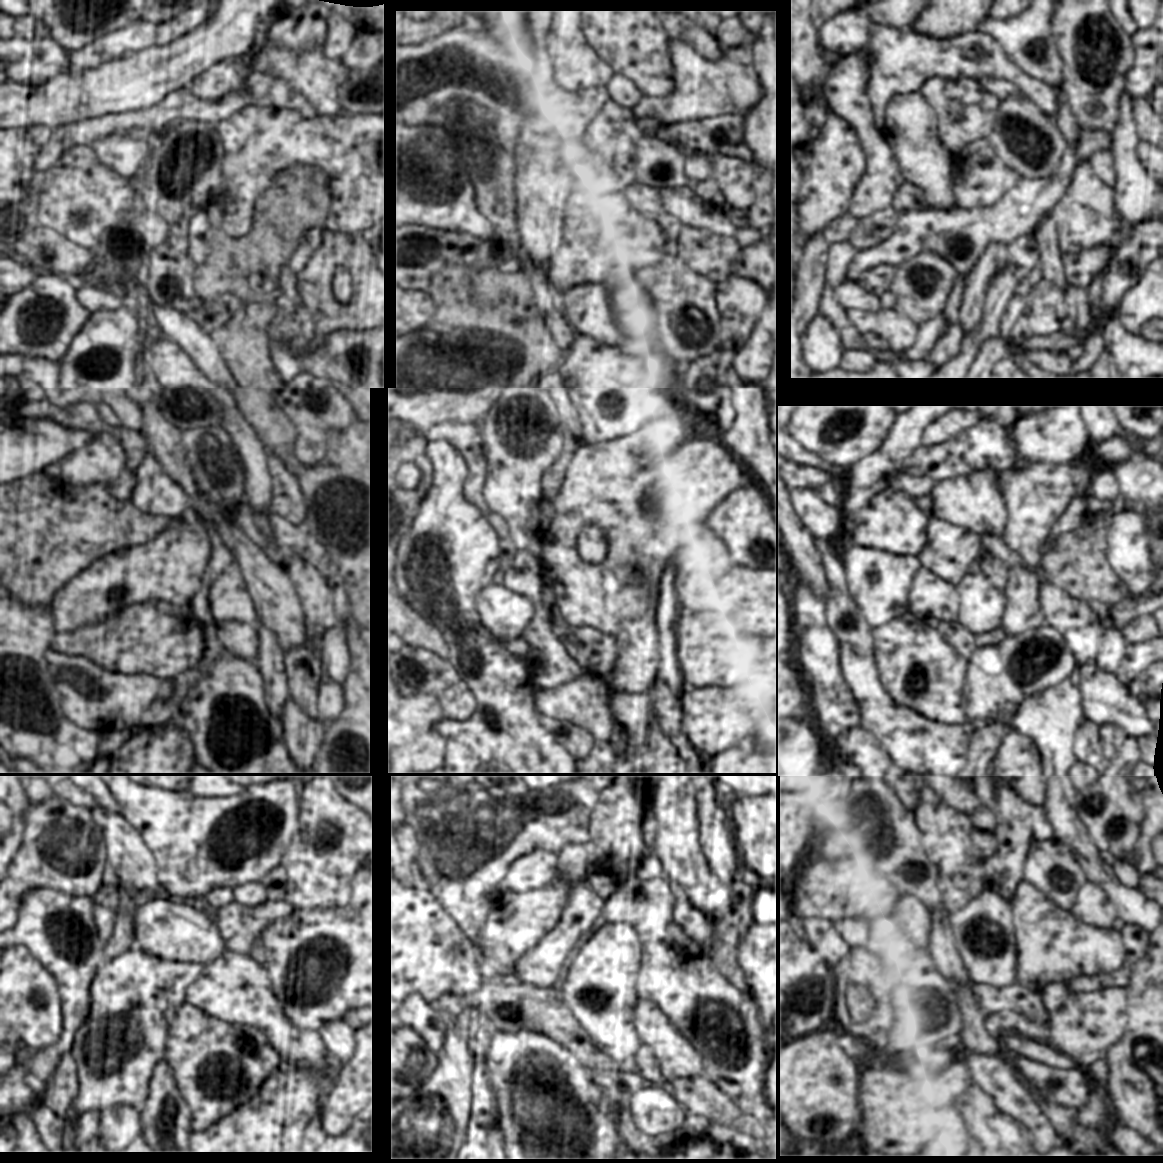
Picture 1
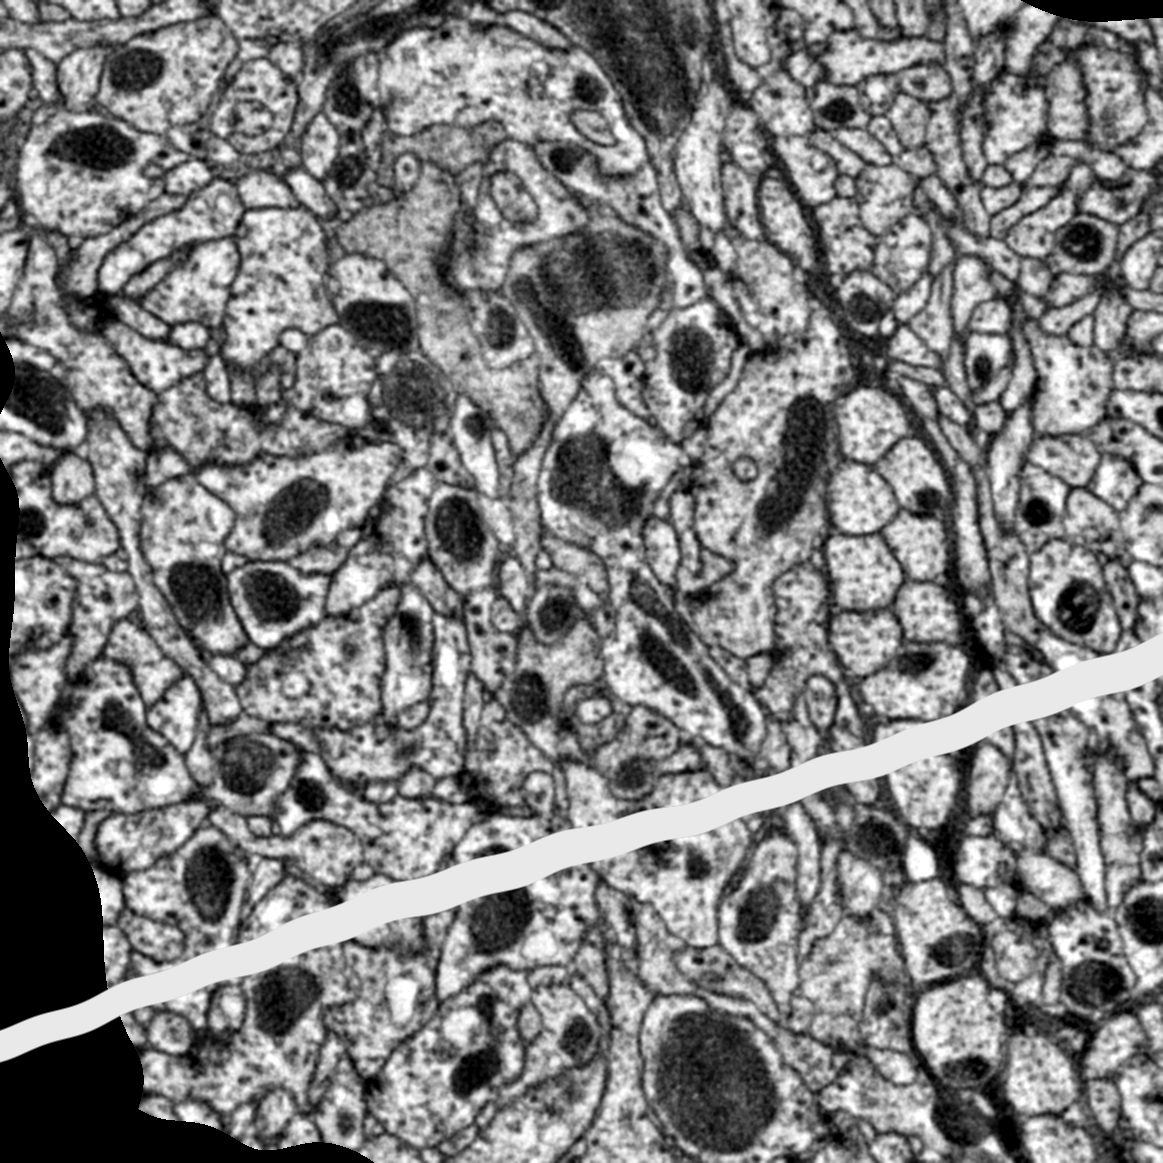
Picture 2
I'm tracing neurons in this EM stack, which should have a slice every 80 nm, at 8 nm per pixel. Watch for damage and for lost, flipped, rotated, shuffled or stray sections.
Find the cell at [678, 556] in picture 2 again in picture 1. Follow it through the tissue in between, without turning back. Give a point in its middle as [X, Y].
[506, 614]

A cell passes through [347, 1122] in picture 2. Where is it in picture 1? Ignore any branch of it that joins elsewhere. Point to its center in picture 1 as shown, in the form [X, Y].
[166, 1120]

